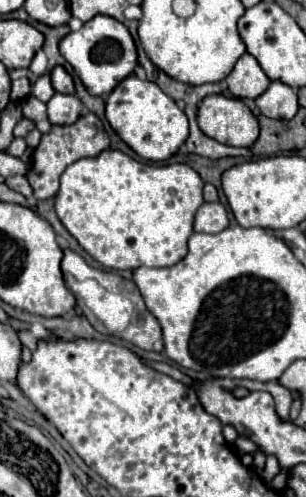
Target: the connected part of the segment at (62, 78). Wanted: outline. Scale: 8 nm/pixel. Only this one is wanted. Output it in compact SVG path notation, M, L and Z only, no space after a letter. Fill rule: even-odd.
M56 66L52 70L52 86L54 86L56 92L62 92L62 94L72 94L74 92L72 76L62 66Z

